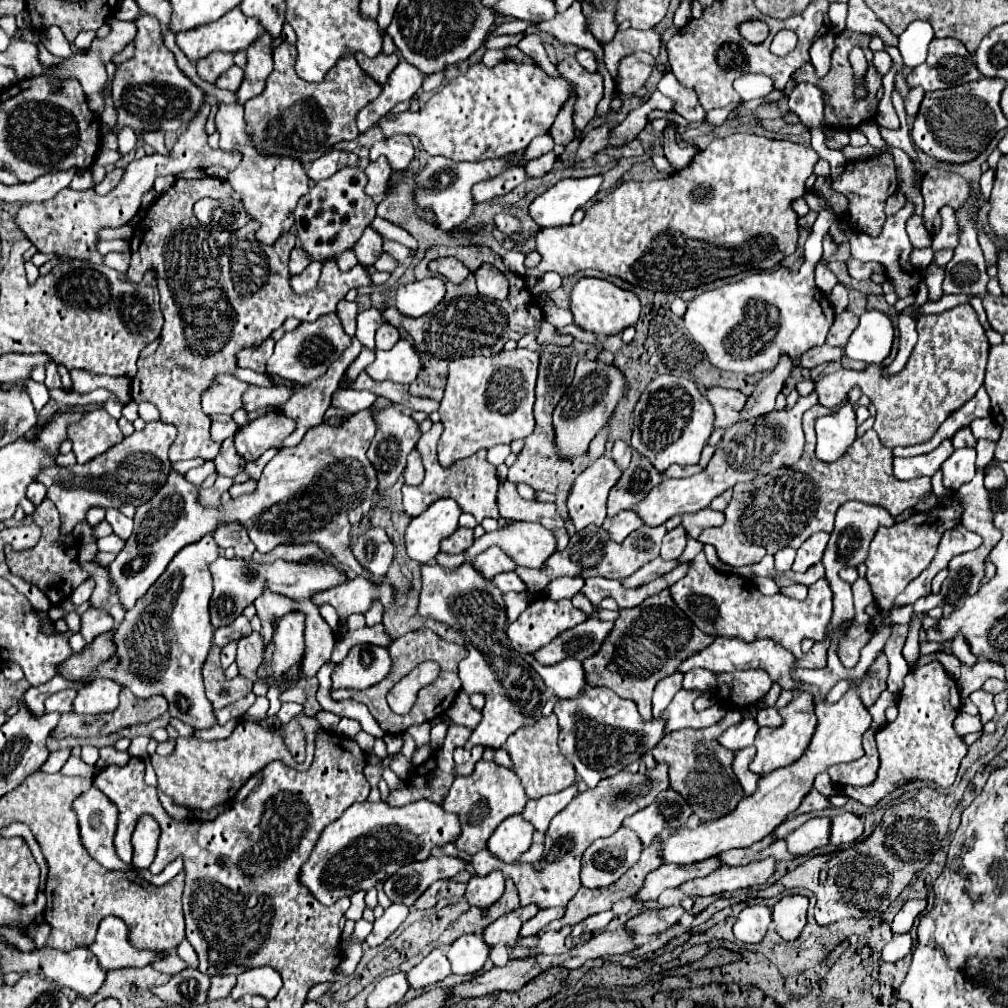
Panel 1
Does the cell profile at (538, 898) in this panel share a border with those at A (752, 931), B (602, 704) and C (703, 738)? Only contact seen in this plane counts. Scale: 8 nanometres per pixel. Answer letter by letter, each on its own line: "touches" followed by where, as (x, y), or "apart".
A: apart
B: touches (607, 777)
C: touches (668, 771)

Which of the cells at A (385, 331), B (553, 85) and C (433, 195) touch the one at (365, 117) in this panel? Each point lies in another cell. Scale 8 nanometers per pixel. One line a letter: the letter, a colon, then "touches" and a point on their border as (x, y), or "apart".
A: apart
B: touches (383, 118)
C: apart

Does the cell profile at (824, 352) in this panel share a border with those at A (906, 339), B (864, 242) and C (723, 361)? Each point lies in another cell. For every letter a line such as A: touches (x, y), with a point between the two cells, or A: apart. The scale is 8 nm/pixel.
A: apart
B: apart
C: touches (811, 348)

